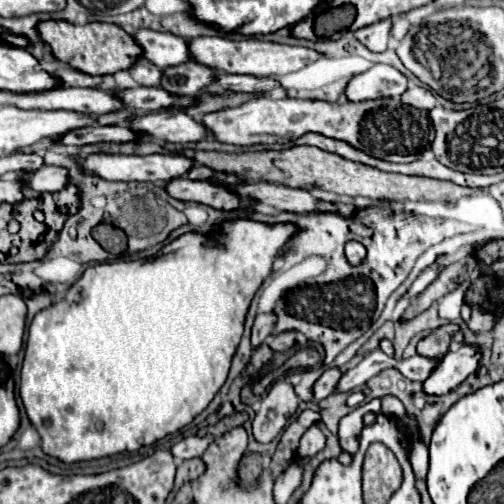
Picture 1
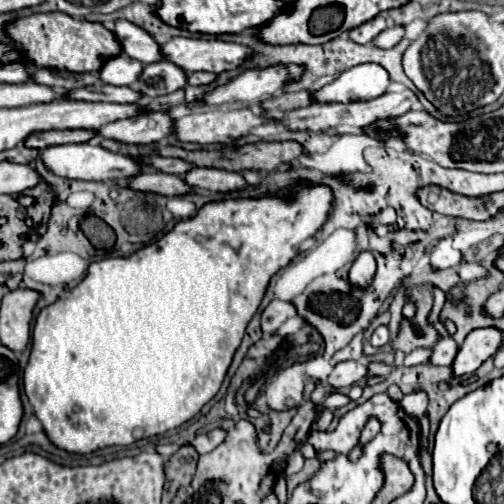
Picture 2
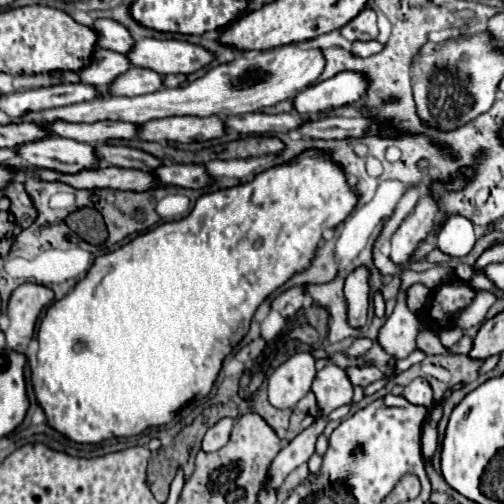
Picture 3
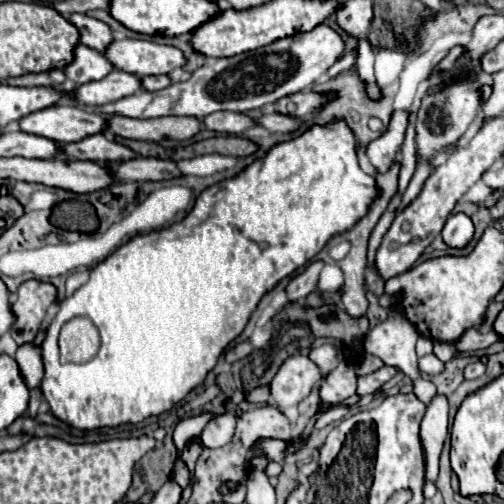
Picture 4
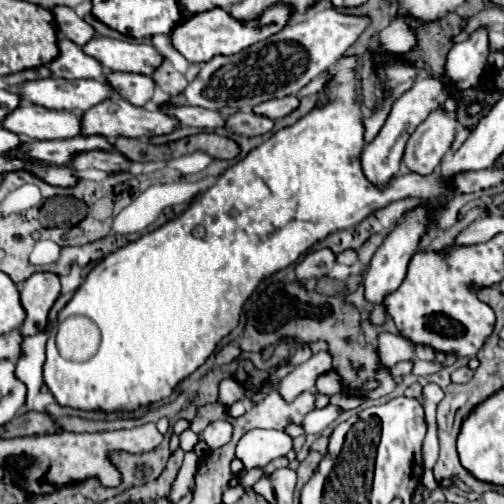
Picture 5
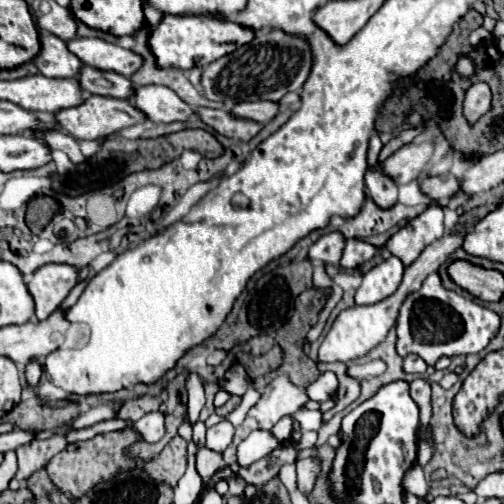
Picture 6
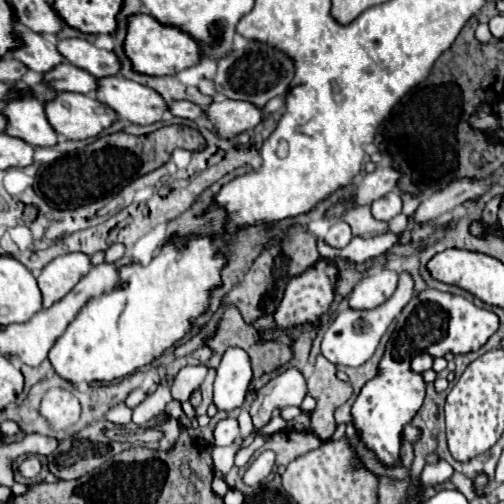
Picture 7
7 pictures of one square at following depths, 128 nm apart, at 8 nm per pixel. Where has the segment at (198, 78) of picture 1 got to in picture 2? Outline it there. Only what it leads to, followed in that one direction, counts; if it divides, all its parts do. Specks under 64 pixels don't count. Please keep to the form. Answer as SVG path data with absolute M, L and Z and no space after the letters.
M168 60L146 64L144 72L140 74L140 80L136 80L134 84L134 88L146 98L164 96L184 86L186 86L186 72Z

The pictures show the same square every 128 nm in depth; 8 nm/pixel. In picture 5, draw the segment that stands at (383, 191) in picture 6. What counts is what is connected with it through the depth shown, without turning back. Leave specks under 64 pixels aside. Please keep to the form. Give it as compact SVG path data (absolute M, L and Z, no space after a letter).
M426 78L426 80L416 80L414 86L410 90L406 90L392 106L388 118L386 118L386 124L382 126L382 130L378 132L378 136L374 138L374 142L366 144L364 152L362 152L362 168L364 168L364 174L366 178L382 188L386 186L400 170L400 160L402 160L402 154L404 154L404 146L406 146L406 140L408 136L418 128L420 122L424 122L428 118L428 112L436 110L438 106L442 106L446 100L446 90L444 90L444 84L436 78Z

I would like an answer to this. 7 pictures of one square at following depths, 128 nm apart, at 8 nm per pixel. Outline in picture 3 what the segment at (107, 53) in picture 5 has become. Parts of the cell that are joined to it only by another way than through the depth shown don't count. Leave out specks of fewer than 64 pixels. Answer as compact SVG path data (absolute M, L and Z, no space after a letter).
M142 38L142 40L136 40L136 48L132 48L132 52L128 52L126 58L130 60L132 66L148 68L158 74L190 74L190 72L196 72L196 70L204 68L206 64L210 64L214 56L200 46L190 44L190 42L182 42L182 40Z

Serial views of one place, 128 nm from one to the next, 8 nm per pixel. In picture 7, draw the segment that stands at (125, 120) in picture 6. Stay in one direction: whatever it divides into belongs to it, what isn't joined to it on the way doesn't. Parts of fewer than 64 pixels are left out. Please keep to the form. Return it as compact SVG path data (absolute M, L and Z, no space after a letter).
M60 92L56 100L44 104L44 110L52 128L68 140L98 136L116 120L116 114L94 96L76 92Z

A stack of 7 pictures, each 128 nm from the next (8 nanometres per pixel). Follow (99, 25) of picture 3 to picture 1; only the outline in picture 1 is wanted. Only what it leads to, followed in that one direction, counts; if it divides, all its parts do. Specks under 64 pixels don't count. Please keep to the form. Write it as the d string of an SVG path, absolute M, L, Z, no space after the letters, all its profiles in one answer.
M142 28L134 34L134 40L140 44L142 56L152 64L156 64L158 68L176 66L190 60L188 44L180 36Z

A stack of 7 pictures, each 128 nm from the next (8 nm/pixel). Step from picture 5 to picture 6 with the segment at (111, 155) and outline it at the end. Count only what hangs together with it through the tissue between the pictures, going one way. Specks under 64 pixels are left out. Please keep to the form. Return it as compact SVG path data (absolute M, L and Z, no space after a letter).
M62 130L48 132L48 136L34 136L34 138L42 140L42 142L44 142L48 148L52 148L52 150L64 150L64 152L70 156L70 160L72 160L74 164L78 164L78 162L84 162L84 160L86 160L86 158L82 156L82 152L80 152L78 142L76 142L72 136L64 134Z

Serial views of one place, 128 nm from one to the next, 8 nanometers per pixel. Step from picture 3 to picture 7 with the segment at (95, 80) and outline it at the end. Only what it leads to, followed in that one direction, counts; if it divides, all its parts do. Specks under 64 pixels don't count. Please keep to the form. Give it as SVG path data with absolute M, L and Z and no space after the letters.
M16 24L16 36L20 36L20 48L12 48L12 56L26 64L30 70L36 70L38 74L46 74L54 66L62 64L64 58L56 50L56 44L44 40L40 34L32 32L30 28Z

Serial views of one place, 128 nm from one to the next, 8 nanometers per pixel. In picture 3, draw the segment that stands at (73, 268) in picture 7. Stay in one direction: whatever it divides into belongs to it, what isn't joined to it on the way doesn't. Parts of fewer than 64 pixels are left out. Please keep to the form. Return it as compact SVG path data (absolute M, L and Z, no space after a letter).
M20 284L8 302L10 326L4 332L6 344L14 352L26 352L40 312L54 300L54 292L42 284Z

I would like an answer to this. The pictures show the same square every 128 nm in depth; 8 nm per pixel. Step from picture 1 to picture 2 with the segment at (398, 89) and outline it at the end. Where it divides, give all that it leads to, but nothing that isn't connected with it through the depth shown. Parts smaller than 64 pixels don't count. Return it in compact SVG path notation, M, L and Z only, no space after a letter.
M360 64L344 74L340 74L334 82L312 92L312 100L326 102L354 102L354 100L372 100L382 96L390 86L388 72L378 64Z

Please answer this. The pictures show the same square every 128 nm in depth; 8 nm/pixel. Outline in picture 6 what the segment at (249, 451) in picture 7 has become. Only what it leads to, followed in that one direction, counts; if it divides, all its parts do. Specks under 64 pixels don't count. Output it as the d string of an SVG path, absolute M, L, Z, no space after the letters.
M290 416L282 418L272 429L272 434L282 442L288 440L292 433L294 419Z

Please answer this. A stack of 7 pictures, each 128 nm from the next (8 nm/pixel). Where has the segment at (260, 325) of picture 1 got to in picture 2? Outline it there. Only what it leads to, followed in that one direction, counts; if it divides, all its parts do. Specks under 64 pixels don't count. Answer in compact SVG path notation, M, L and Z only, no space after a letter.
M274 298L262 312L262 332L264 334L274 334L286 318L296 316L296 308L292 302L284 302Z

